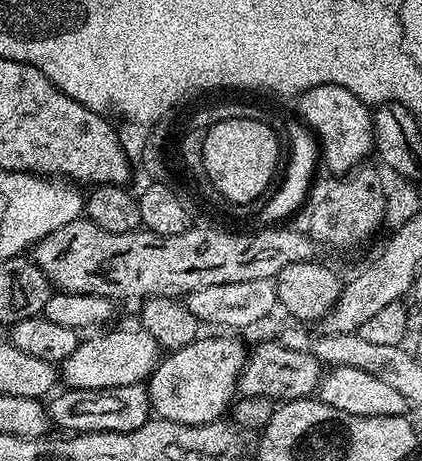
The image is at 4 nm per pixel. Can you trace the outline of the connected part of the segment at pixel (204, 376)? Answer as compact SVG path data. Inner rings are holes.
M218 333L211 339L199 337L194 342L184 345L184 349L169 352L154 368L148 382L145 384L146 392L150 398L151 412L157 418L176 421L180 425L204 425L205 423L219 422L227 414L228 408L235 402L238 390L238 378L246 364L248 347L238 339L233 339L233 334Z

